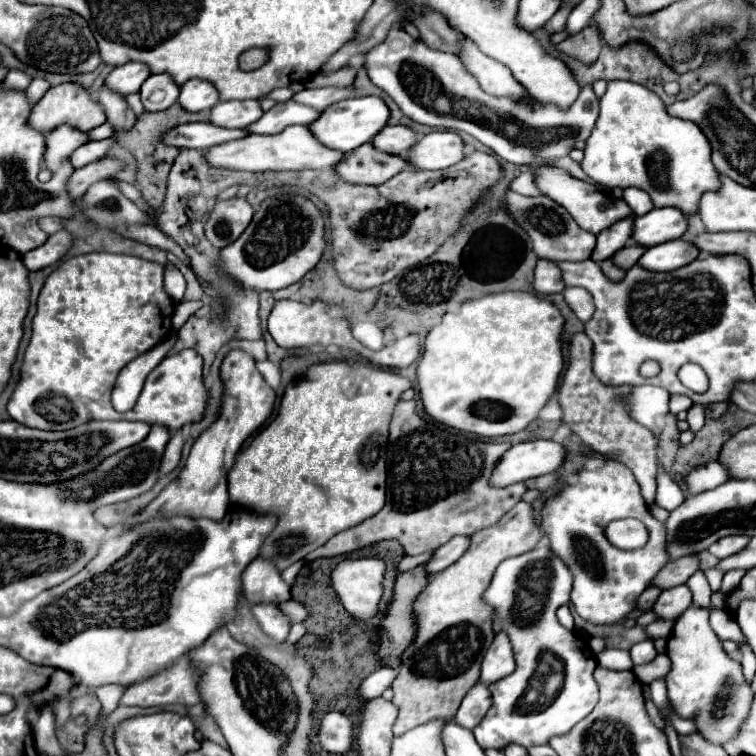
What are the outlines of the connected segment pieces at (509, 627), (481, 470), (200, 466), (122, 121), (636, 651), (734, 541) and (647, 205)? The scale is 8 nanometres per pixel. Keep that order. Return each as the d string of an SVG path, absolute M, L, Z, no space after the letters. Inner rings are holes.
M541 545L519 557L509 557L497 567L495 577L485 593L485 601L493 605L497 617L503 619L503 631L509 633L515 651L517 669L513 671L513 675L507 675L489 685L493 705L487 717L473 729L473 735L483 749L491 749L491 747L505 749L505 745L511 743L523 745L527 749L533 745L543 745L551 737L563 735L569 729L573 729L597 705L599 691L593 679L593 671L597 667L595 653L589 651L587 641L583 637L579 637L575 631L561 627L561 623L555 617L555 611L561 605L569 603L571 585L573 585L571 569L549 549L549 545Z
M401 401L395 407L389 433L387 457L387 503L371 519L337 533L327 545L311 551L305 561L319 557L337 557L361 549L365 545L397 539L407 555L435 551L455 535L473 535L495 525L511 511L527 491L527 483L509 487L489 485L489 477L511 443L489 443L479 435L463 433L453 427L417 413L415 401ZM457 507L457 511L453 511Z
M233 349L225 355L221 363L221 379L223 379L223 403L219 409L219 417L199 435L179 477L173 483L169 483L161 491L161 495L155 501L151 501L151 505L147 505L145 511L139 517L135 517L129 525L149 521L151 517L163 513L187 513L211 519L225 517L229 509L227 473L233 467L235 455L243 445L243 441L271 417L275 405L275 391L259 375L255 361L241 349Z
M101 85L101 89L99 89L99 103L105 107L107 121L115 125L115 131L129 129L131 123L135 123L135 113L127 105L125 95L119 95L119 93L111 91L109 87Z
M645 639L645 641L641 641L641 643L635 643L629 653L631 653L631 659L633 659L634 665L649 663L657 657L653 639Z
M735 535L735 537L723 537L719 539L715 545L711 545L711 553L719 559L725 559L725 557L731 557L739 551L745 549L745 545L749 543L749 537L743 537L743 535Z
M625 189L623 191L623 199L635 211L635 215L643 215L643 213L653 209L651 197L645 191L641 191L641 189Z

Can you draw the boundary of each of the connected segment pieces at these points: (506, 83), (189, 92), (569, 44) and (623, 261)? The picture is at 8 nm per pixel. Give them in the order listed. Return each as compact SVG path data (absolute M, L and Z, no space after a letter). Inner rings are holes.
M463 37L463 53L461 61L471 71L479 85L491 93L491 95L511 95L511 97L529 97L529 93L511 77L511 71L505 65L499 65L499 61L491 61L491 57L479 53L471 41Z
M191 79L181 87L179 103L187 111L205 111L211 109L219 101L219 93L215 85L207 79Z
M587 25L583 31L569 35L565 41L561 41L557 45L559 51L579 59L579 61L595 61L595 57L599 57L603 47L603 37L597 25Z
M627 245L625 249L621 249L619 253L613 255L613 261L623 269L631 269L631 265L635 265L645 251L647 249L643 245Z

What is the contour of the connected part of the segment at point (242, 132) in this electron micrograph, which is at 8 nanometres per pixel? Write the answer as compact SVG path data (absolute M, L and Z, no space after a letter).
M187 123L179 125L173 133L165 135L165 141L175 147L189 147L189 149L209 149L227 141L243 139L247 137L247 129L227 129L227 127L217 127L213 123Z

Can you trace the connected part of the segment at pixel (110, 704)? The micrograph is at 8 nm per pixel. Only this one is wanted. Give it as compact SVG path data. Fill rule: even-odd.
M107 685L103 689L95 689L95 695L101 701L101 717L109 717L117 709L123 691L125 689L119 689L119 685Z

